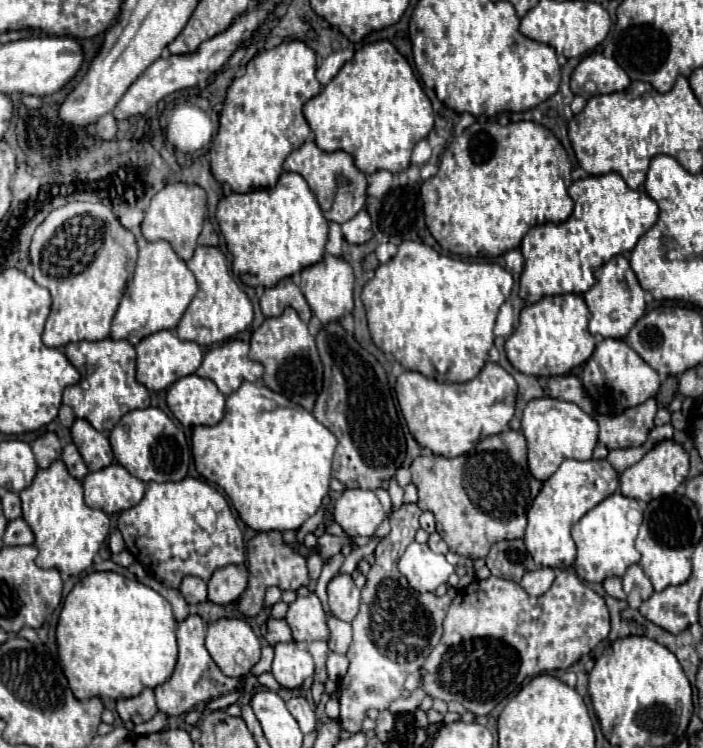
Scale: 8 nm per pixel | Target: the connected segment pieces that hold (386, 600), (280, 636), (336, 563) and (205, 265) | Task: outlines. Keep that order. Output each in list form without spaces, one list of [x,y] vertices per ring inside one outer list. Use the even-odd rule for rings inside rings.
[[[403,504],[397,512],[391,516],[391,532],[385,536],[375,550],[375,564],[371,566],[367,574],[367,584],[361,590],[361,606],[359,614],[353,620],[353,642],[349,646],[347,658],[349,658],[349,672],[347,676],[339,682],[339,702],[341,702],[341,724],[349,732],[359,732],[361,724],[365,720],[365,710],[377,708],[377,710],[387,710],[391,702],[401,698],[403,692],[403,682],[409,674],[417,674],[421,664],[427,660],[431,650],[437,646],[441,640],[441,622],[445,618],[445,612],[455,596],[455,590],[449,588],[449,592],[441,598],[437,598],[431,592],[419,594],[415,592],[405,576],[397,570],[397,560],[405,552],[405,548],[415,540],[415,532],[419,530],[419,506],[417,504]]]
[[[269,618],[265,640],[267,640],[271,646],[281,644],[281,642],[291,642],[293,636],[291,636],[291,630],[289,630],[287,622],[285,622],[285,620],[273,620],[273,618]]]
[[[337,554],[324,564],[320,577],[317,581],[315,594],[319,597],[322,602],[323,609],[325,611],[326,620],[329,620],[330,617],[330,608],[328,605],[328,596],[327,596],[327,585],[333,576],[338,572],[339,568],[342,566],[345,560],[345,556]]]
[[[197,246],[193,258],[187,262],[187,268],[195,274],[199,292],[183,314],[179,326],[175,328],[181,340],[193,340],[201,346],[213,346],[231,340],[235,334],[247,330],[253,322],[253,306],[247,294],[237,286],[237,282],[229,274],[227,258],[219,248],[213,246]]]

